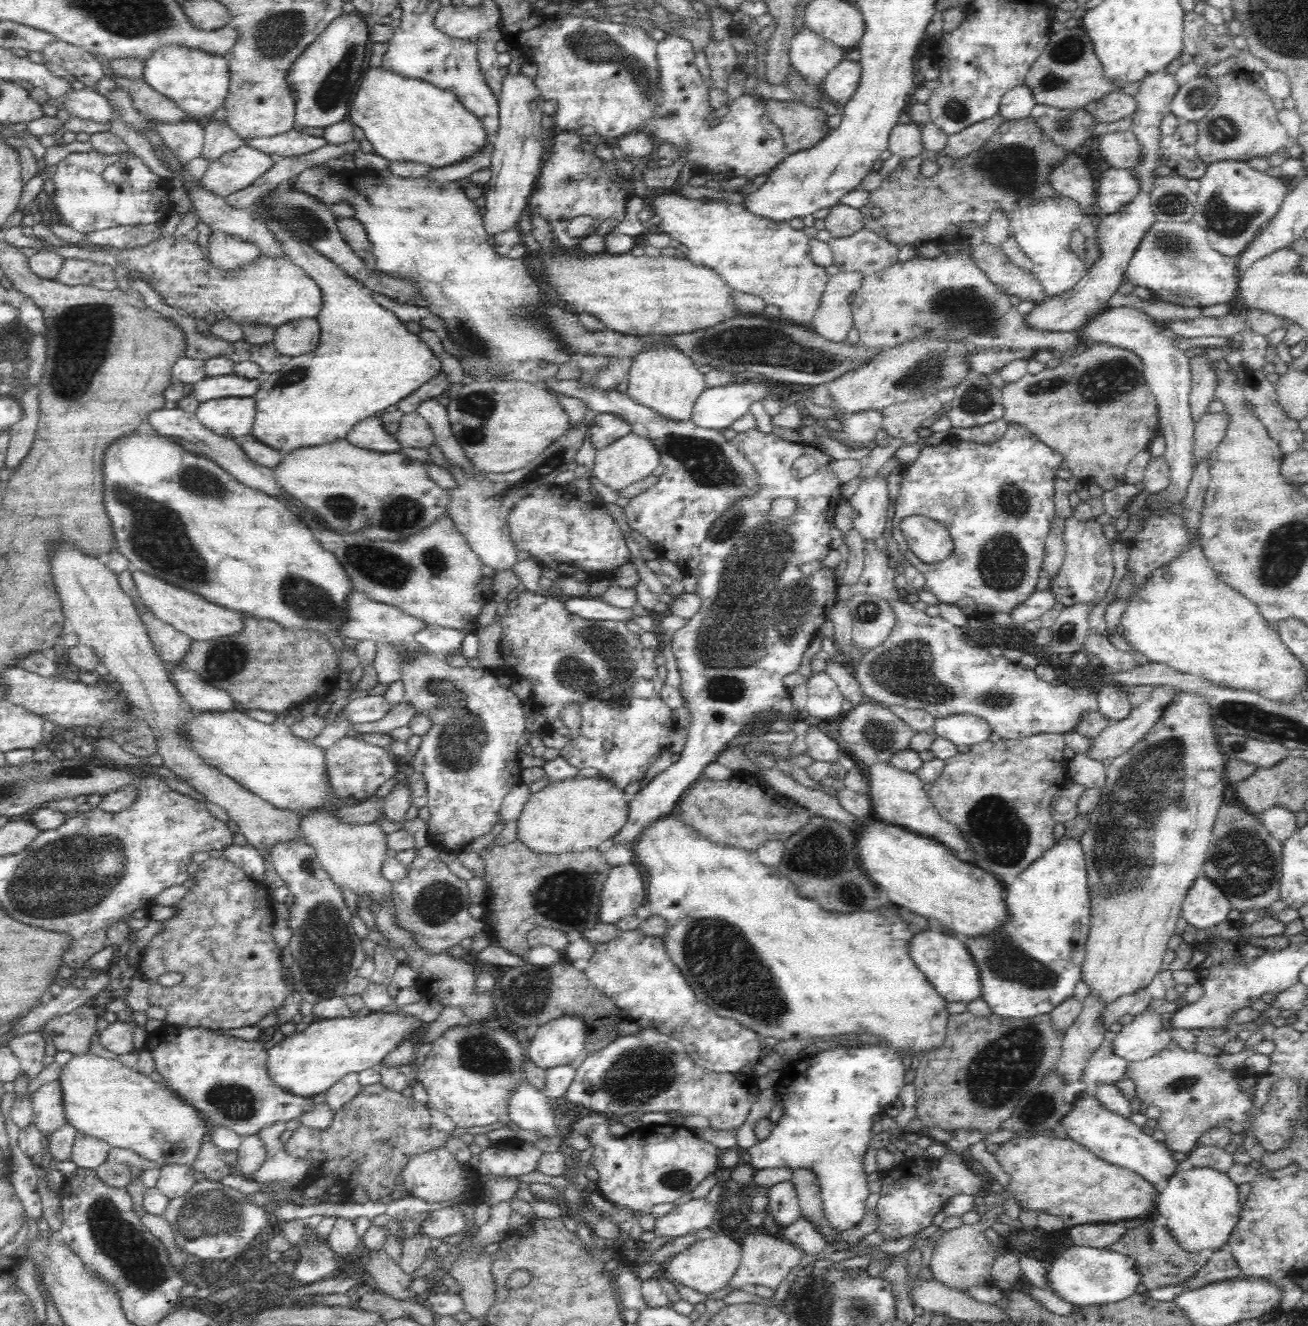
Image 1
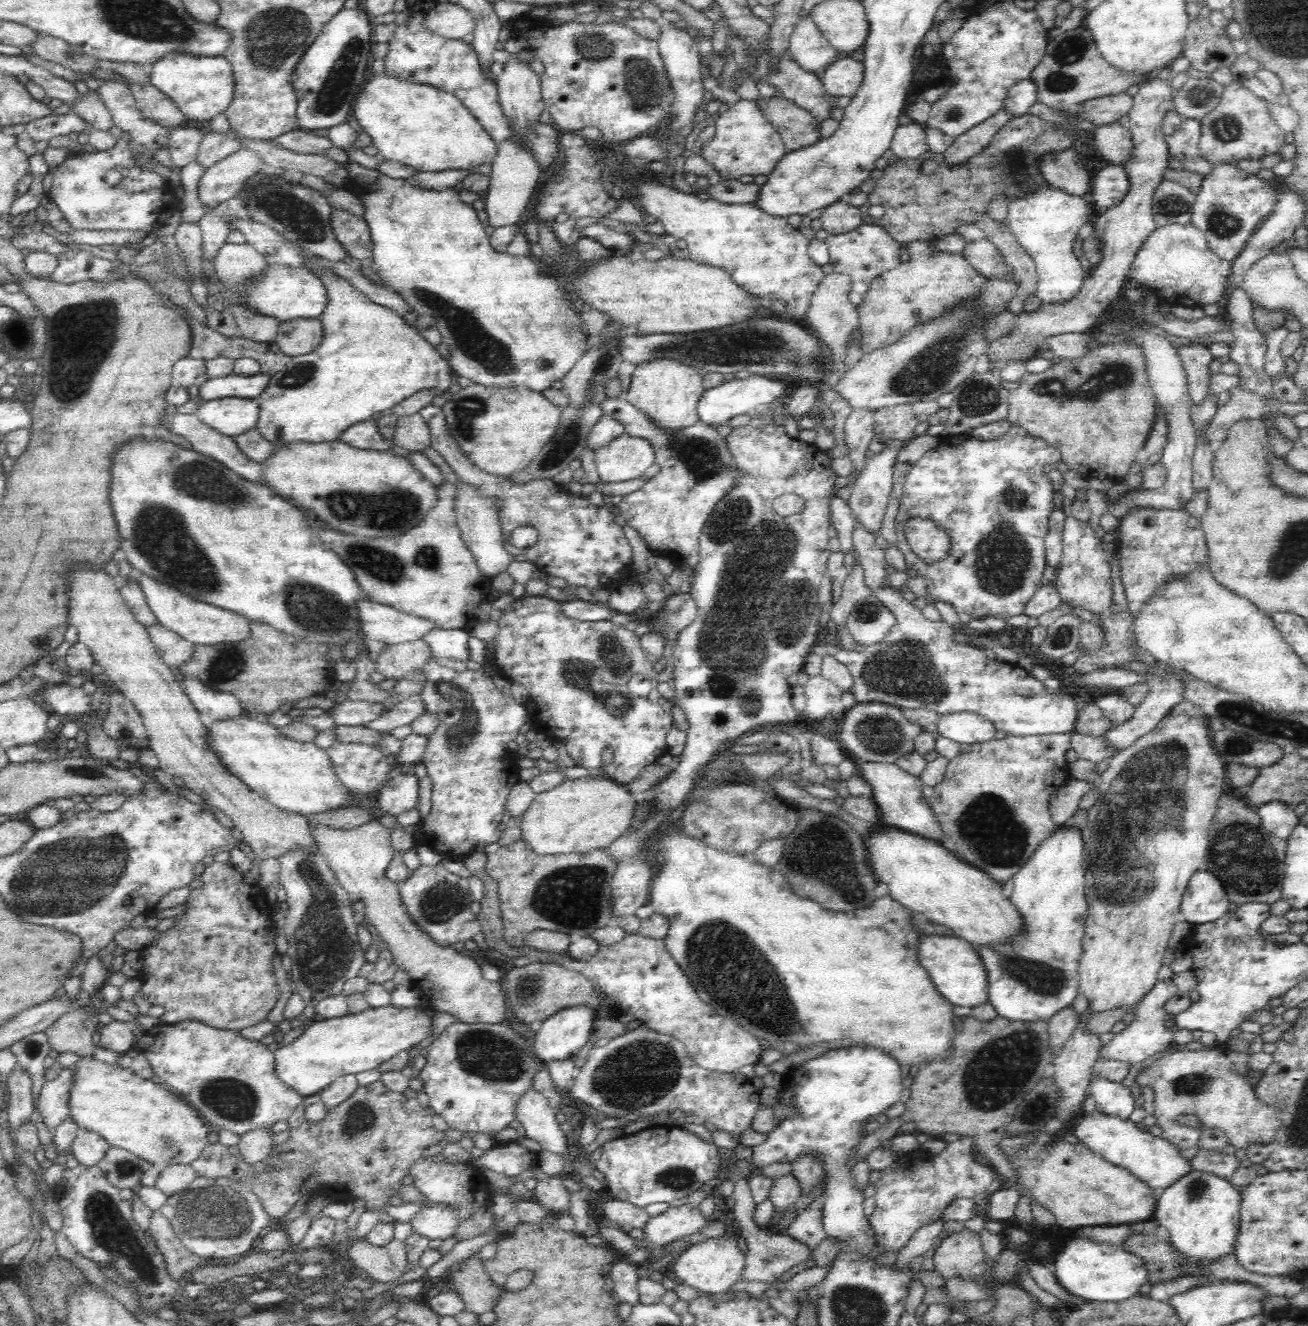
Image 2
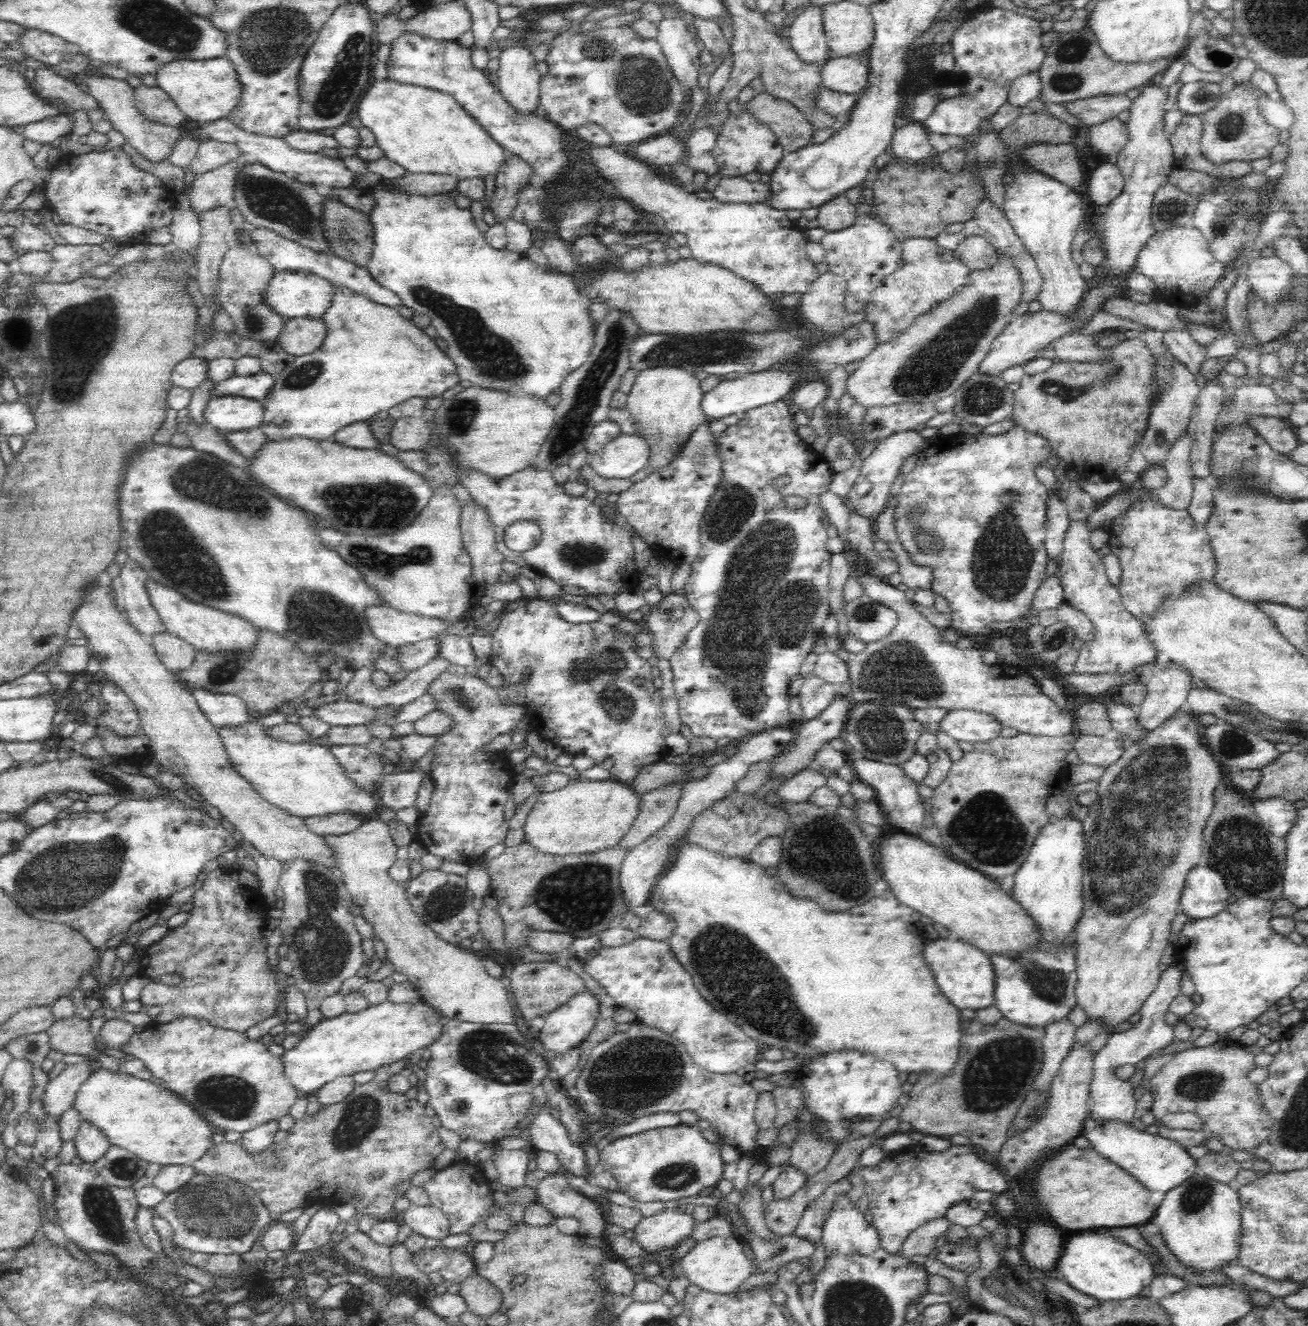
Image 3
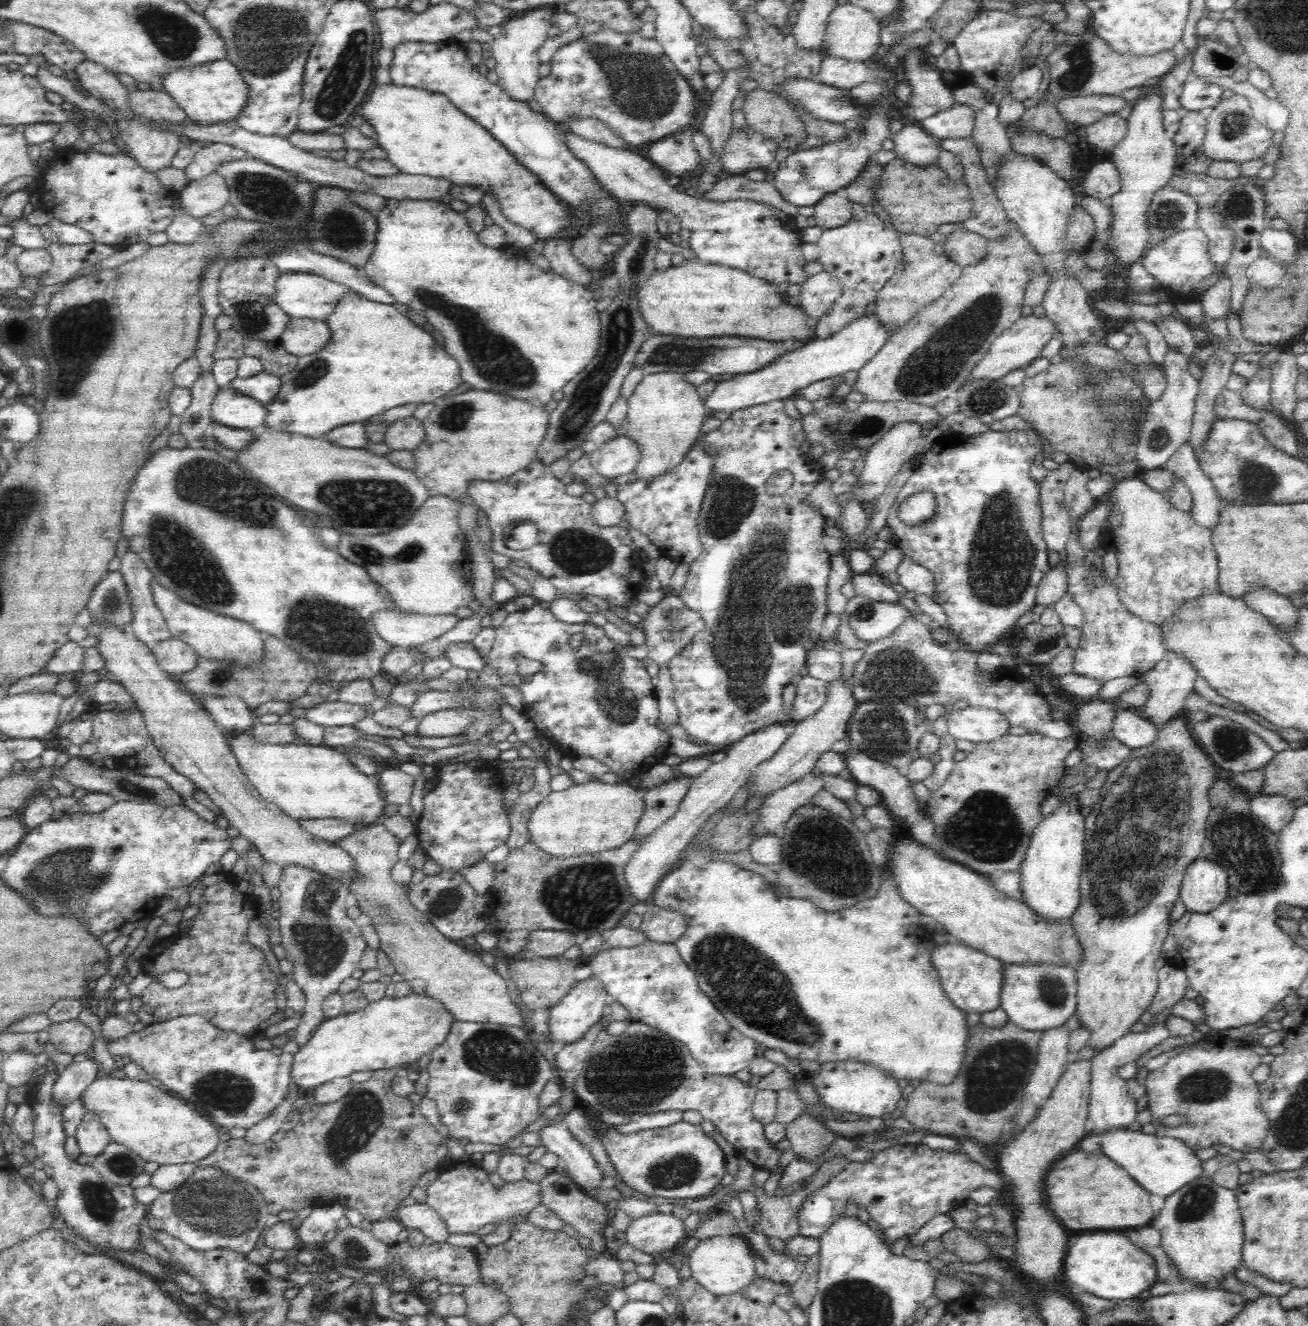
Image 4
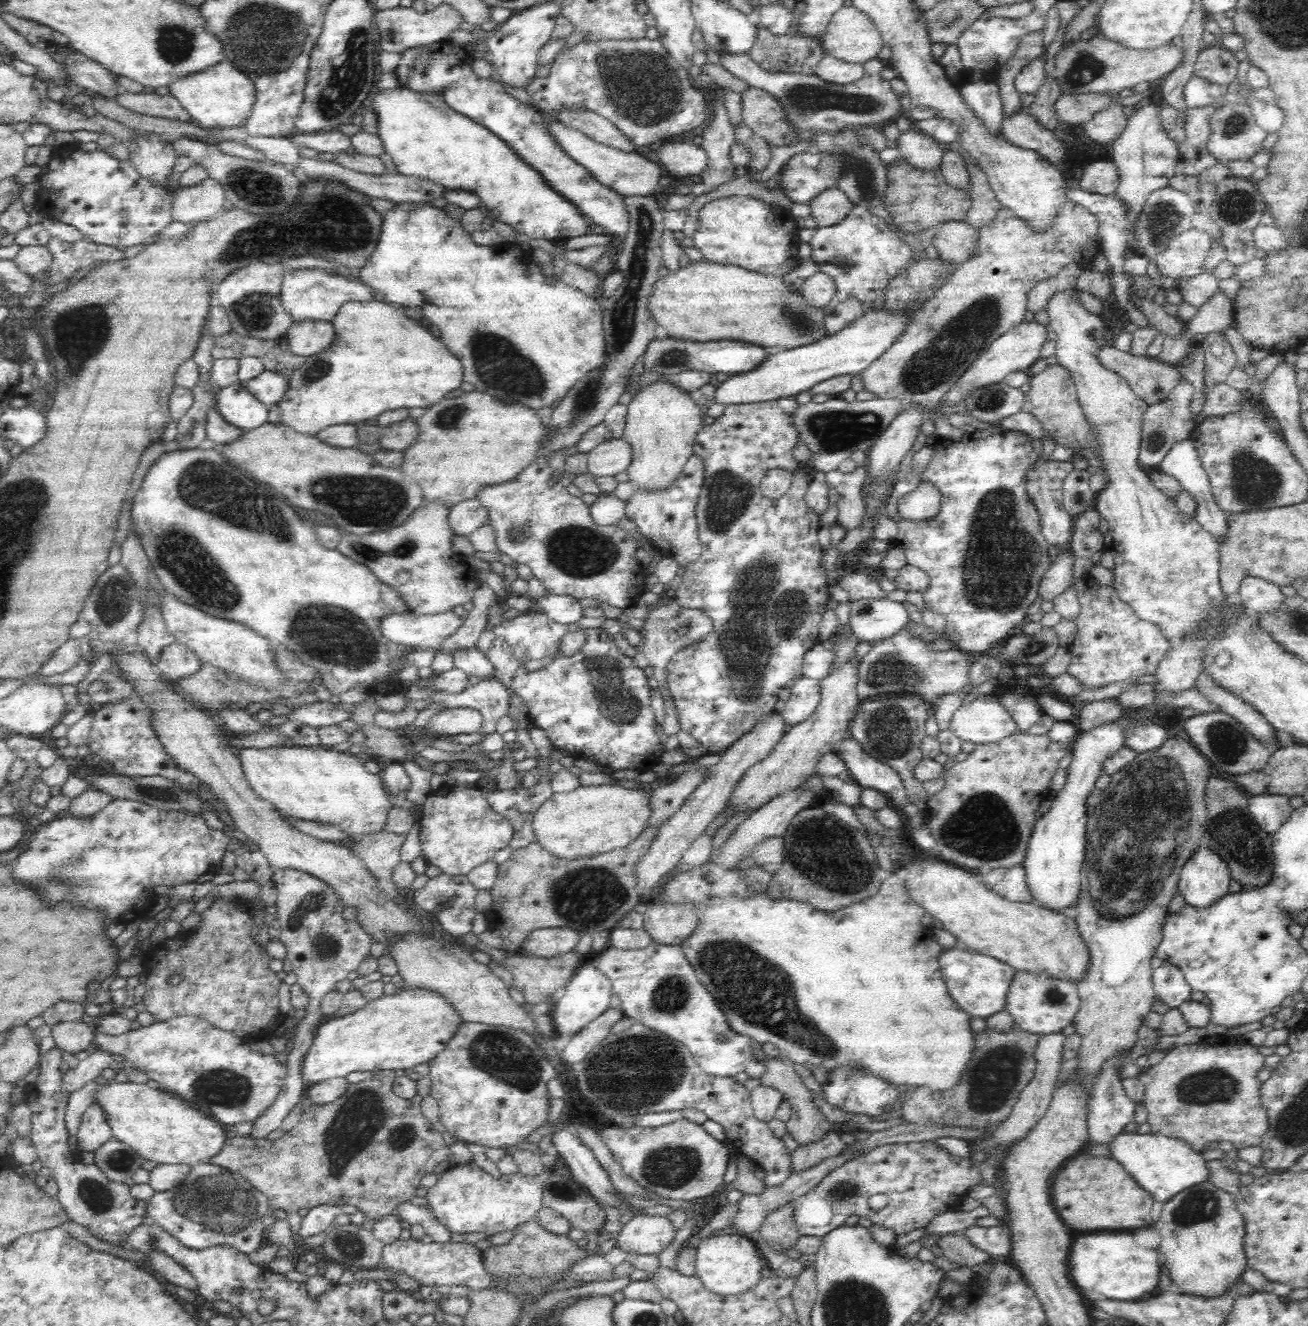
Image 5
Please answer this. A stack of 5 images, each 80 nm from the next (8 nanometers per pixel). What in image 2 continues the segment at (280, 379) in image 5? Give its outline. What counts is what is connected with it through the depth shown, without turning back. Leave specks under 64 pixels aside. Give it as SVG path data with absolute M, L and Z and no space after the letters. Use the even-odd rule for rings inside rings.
M234 373L214 380L206 380L199 386L199 396L204 401L226 397L246 397L257 399L268 386L270 374L258 373L254 376L236 376Z

